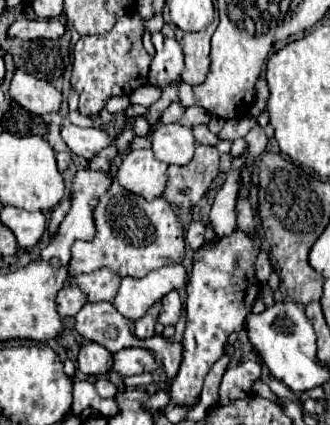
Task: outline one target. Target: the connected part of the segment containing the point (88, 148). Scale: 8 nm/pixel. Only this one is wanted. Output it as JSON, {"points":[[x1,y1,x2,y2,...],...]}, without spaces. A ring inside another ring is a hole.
{"points":[[66,123,62,127,62,139,70,147,70,151,74,151,76,155,80,155,88,161,92,157,96,157,102,149,110,147,114,141,114,137,108,135,104,129,98,129,98,127,82,129,82,127,76,127,72,123]]}

